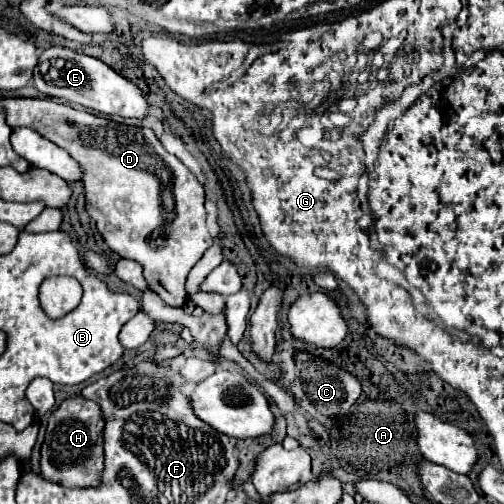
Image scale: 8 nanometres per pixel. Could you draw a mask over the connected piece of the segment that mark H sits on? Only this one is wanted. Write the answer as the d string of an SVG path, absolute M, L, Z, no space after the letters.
M83 397L65 399L49 417L45 443L41 447L41 475L65 487L93 487L103 471L103 415L95 401Z

